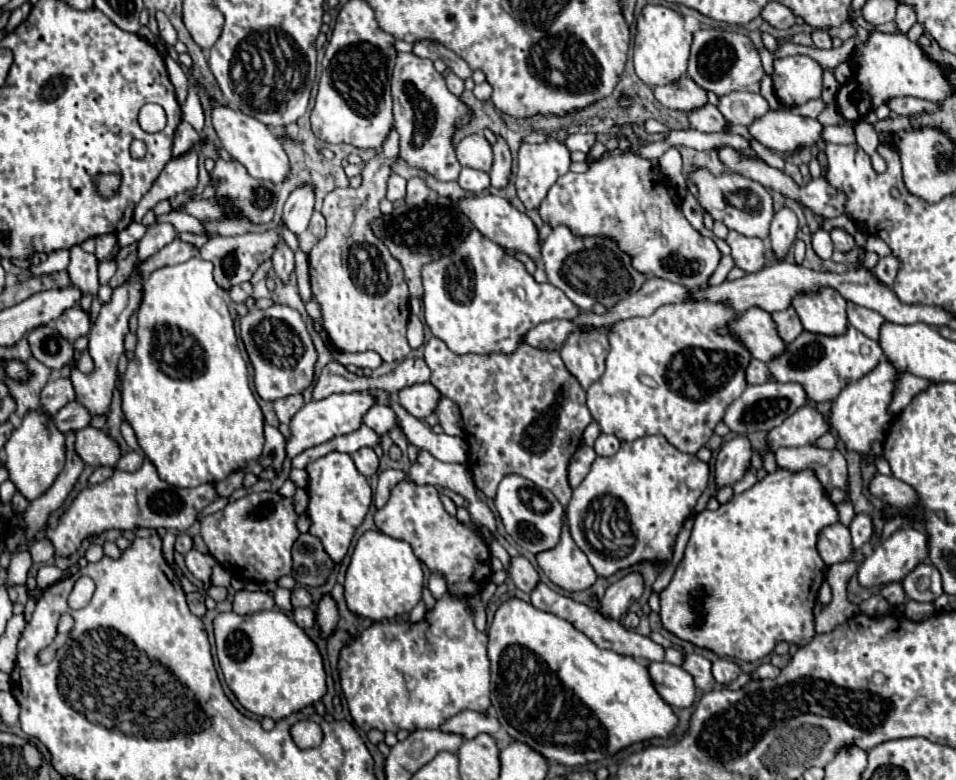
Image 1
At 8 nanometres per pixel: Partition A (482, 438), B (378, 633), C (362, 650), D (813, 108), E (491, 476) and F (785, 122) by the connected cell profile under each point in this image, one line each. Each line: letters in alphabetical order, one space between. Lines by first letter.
A E
B C
D
F

